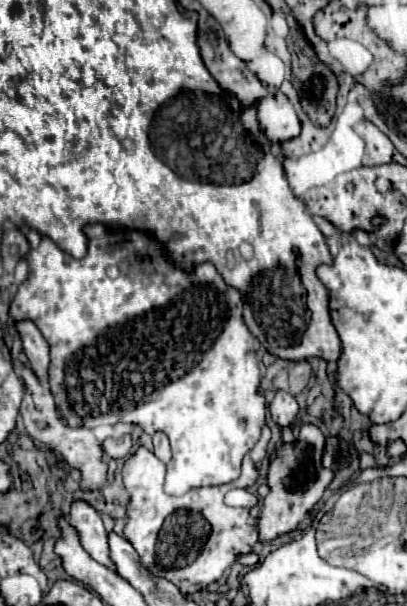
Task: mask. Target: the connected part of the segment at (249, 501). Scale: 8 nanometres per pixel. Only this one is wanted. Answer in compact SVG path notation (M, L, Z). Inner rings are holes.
M230 489L224 497L224 503L230 507L244 507L250 509L258 503L258 499L254 495L250 495L246 489Z

